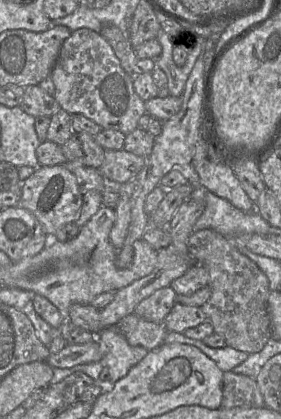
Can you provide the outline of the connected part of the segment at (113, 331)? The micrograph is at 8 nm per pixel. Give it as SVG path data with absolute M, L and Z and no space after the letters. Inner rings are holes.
M105 328L95 334L102 355L101 363L107 367L111 379L107 392L115 383L125 377L129 370L148 354L148 350L140 346L131 346L116 328Z

